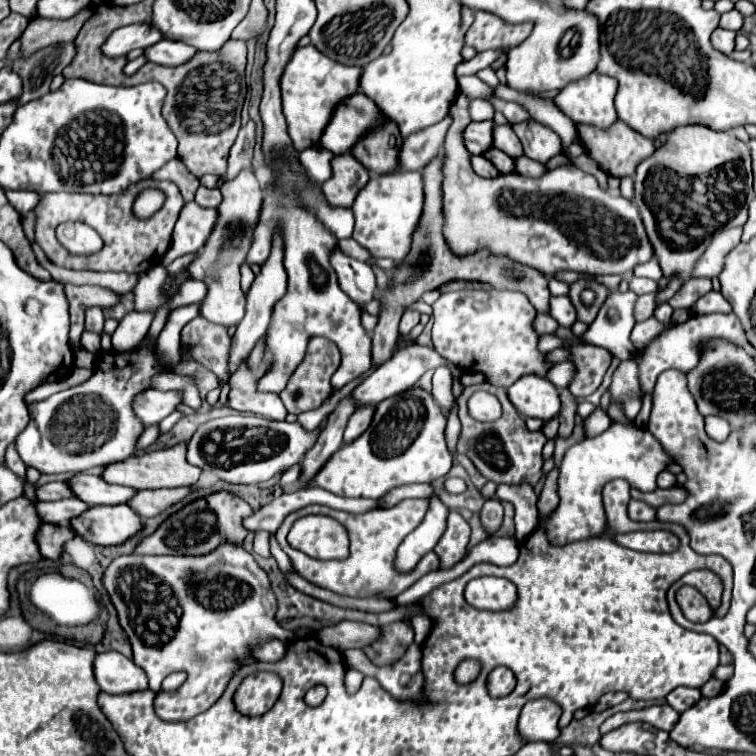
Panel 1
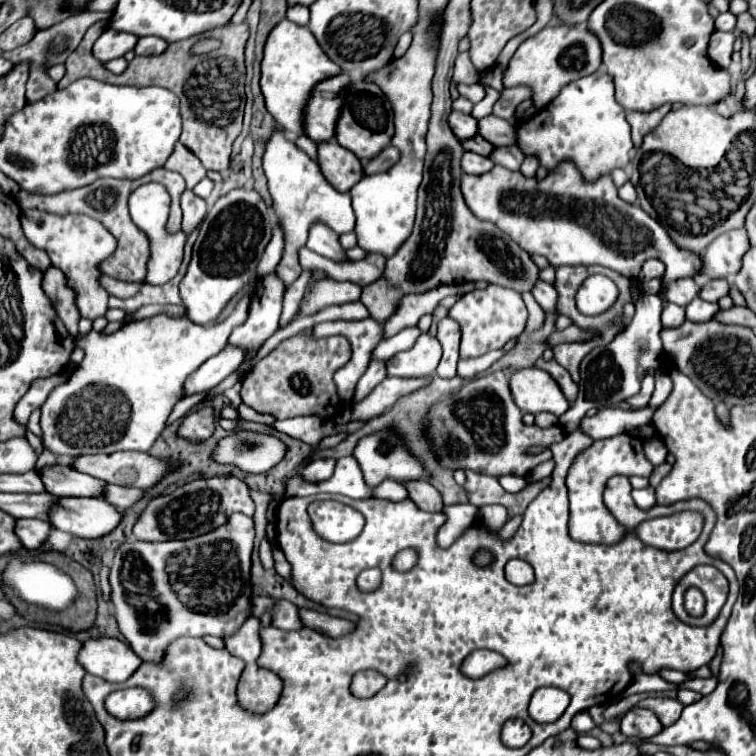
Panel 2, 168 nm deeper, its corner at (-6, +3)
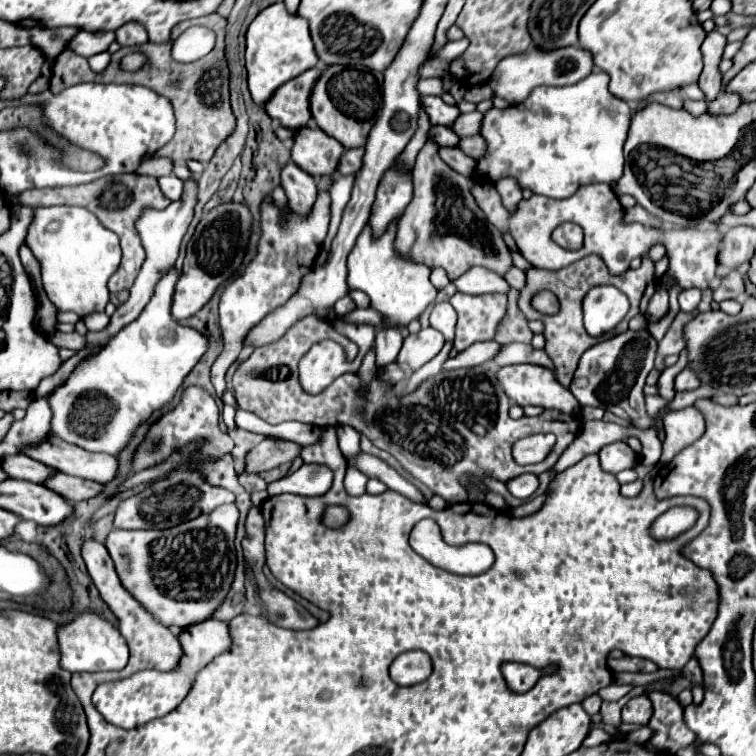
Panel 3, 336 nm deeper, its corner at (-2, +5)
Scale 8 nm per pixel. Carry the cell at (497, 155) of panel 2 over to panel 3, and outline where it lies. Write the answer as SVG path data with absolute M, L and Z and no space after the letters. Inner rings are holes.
M474 135L474 137L462 137L460 141L460 149L474 157L474 159L482 159L486 155L486 143L484 143L484 137L482 135Z

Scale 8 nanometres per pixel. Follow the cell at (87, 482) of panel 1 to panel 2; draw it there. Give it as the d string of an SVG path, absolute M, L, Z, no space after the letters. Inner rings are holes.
M62 465L42 467L38 473L46 491L56 497L100 497L106 485L104 481Z

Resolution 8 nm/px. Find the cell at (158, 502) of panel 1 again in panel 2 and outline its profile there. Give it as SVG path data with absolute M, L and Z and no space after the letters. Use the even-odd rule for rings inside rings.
M108 485L108 489L104 491L104 497L110 505L118 507L120 511L134 505L138 499L142 497L140 489L130 489L130 487L116 487L116 485Z

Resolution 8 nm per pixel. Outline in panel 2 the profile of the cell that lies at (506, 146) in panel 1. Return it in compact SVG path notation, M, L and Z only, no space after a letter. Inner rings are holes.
M488 115L478 121L478 135L496 147L514 145L514 141L516 141L516 131L514 131L512 123L504 121L500 117L494 117L494 115Z

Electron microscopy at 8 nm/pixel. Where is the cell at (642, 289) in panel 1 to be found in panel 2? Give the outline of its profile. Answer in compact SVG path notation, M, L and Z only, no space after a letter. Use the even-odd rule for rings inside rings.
M680 279L680 281L672 281L668 287L666 287L666 301L670 303L676 303L680 307L686 307L694 297L698 297L700 293L700 283L696 279Z

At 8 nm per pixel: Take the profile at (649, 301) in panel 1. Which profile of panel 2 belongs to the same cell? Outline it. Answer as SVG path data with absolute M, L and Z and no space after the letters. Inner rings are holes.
M732 229L716 237L702 253L702 275L708 279L732 279L742 265L744 253L750 249L746 229Z

